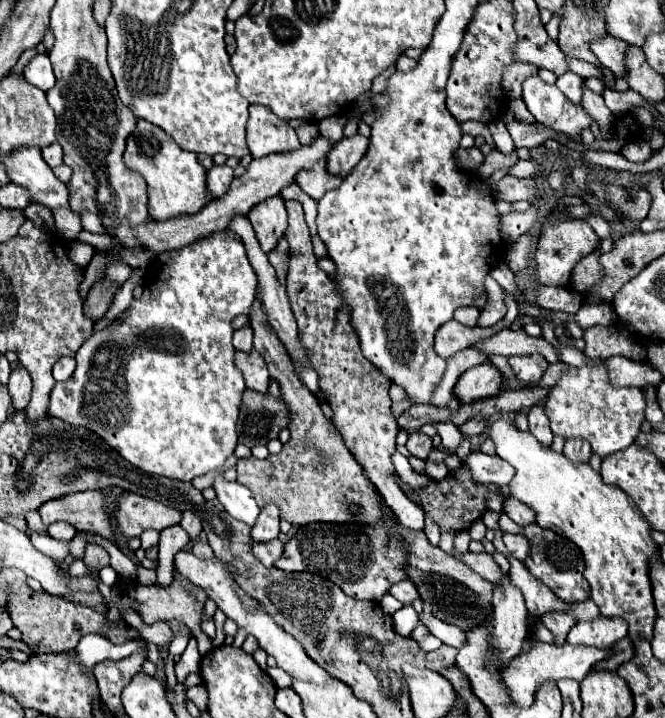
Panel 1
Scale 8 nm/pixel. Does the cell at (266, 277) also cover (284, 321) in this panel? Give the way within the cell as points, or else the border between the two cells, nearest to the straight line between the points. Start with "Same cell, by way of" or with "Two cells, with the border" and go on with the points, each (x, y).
Same cell, by way of (271, 299)

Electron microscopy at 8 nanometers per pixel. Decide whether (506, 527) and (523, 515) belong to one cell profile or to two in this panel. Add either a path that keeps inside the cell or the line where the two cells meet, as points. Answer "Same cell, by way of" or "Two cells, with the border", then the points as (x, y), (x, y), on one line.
Two cells, with the border (504, 512), (507, 513), (507, 516), (509, 516), (509, 518), (511, 518), (513, 522), (516, 522), (519, 526), (523, 527)

